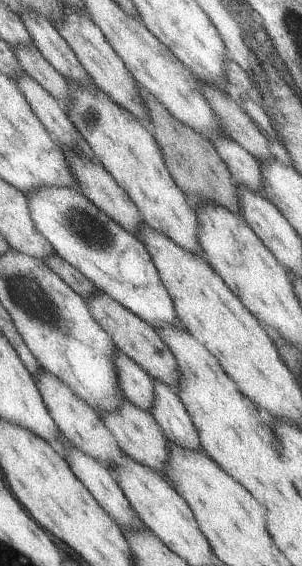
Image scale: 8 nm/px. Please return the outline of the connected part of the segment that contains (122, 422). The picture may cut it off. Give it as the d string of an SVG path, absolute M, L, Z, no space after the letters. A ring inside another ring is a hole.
M121 401L118 407L99 414L103 424L110 430L116 438L121 452L127 457L131 457L137 463L141 463L155 471L164 474L164 464L168 461L167 440L161 428L155 422L153 415L142 408L137 408L129 401Z

